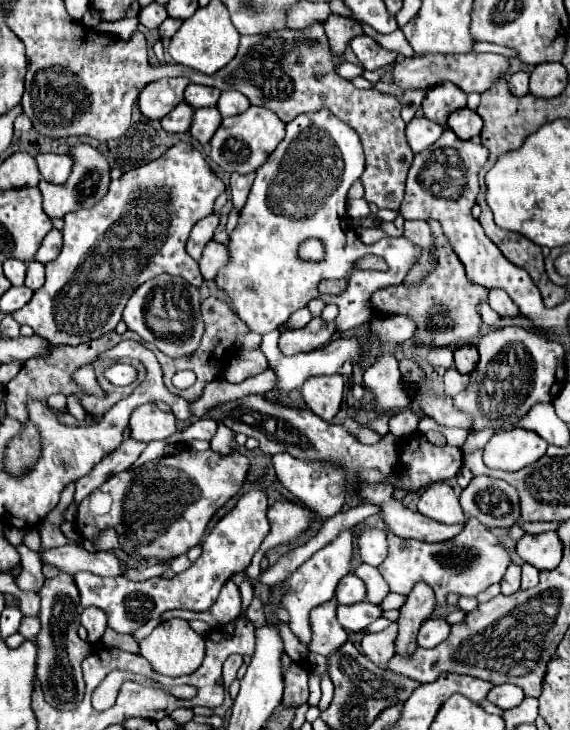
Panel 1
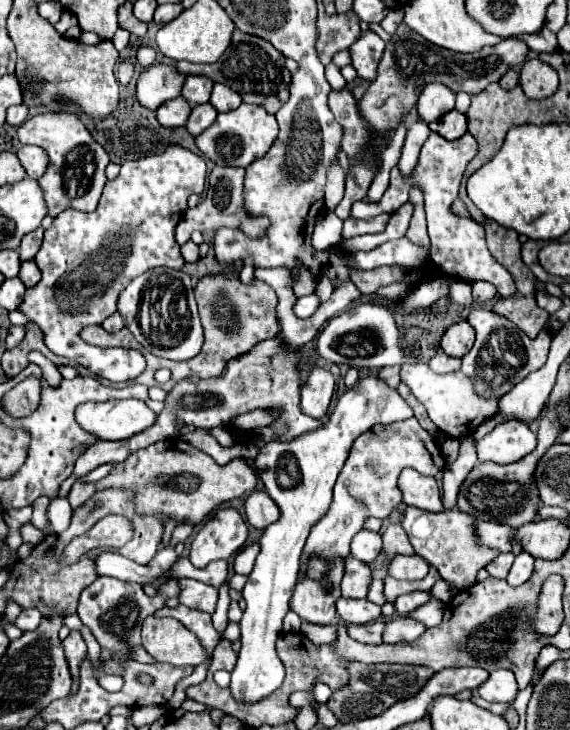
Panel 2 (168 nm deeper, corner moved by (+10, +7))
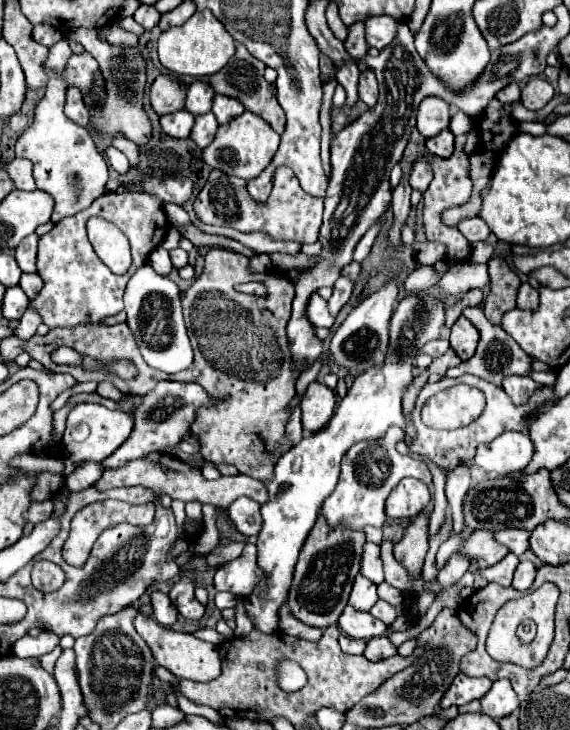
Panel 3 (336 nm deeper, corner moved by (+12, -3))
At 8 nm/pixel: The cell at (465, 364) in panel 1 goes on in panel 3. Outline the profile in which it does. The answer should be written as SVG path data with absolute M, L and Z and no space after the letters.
M460 316L456 320L456 324L452 326L452 334L450 334L450 344L456 350L456 354L462 360L468 360L476 346L478 346L478 330L472 326L470 320L466 320L464 316Z

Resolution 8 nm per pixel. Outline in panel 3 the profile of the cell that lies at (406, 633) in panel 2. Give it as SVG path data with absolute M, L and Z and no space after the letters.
M380 636L380 638L372 638L366 642L366 650L364 650L364 656L372 662L378 662L382 658L390 658L396 654L396 648L390 644L390 640L386 636Z

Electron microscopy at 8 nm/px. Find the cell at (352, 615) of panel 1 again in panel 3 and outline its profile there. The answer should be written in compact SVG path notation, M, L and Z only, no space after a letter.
M346 606L346 610L338 620L338 626L350 638L362 638L362 640L370 640L386 632L386 624L382 620L374 618L370 612L358 612L352 606Z

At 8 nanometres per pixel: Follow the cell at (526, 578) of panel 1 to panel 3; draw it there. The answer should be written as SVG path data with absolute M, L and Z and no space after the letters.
M520 562L518 564L518 568L516 568L516 572L514 572L514 582L512 582L512 586L516 588L516 590L528 590L530 586L532 586L532 582L534 582L534 576L536 576L536 566L532 564L532 562Z

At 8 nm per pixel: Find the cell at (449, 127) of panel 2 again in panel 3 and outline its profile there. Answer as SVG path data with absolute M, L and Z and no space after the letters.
M450 130L440 132L436 138L426 140L426 150L438 158L450 158L454 152L454 136Z

